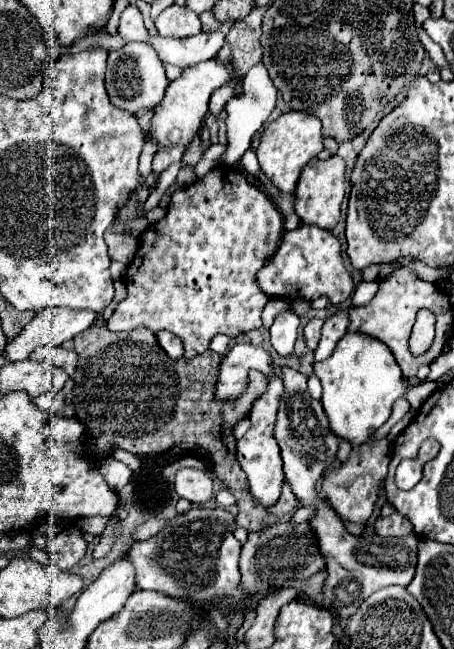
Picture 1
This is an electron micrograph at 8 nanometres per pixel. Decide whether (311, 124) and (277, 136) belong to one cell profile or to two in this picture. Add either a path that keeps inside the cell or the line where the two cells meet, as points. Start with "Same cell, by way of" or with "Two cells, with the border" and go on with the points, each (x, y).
Same cell, by way of (294, 133)

